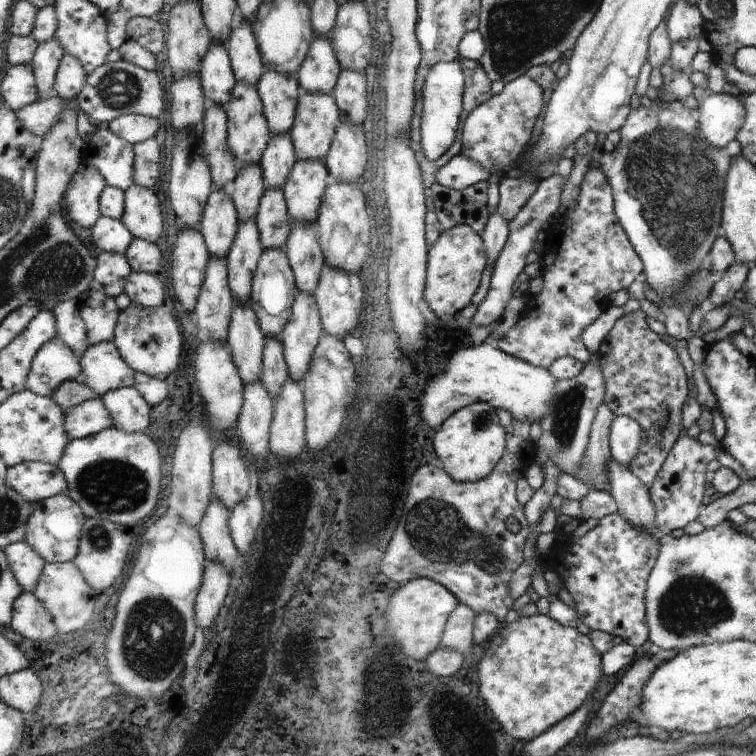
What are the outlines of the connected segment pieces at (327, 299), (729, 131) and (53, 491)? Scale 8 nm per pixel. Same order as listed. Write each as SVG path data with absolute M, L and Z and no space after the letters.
M325 262L313 297L319 307L323 330L332 336L350 338L362 306L360 278Z
M706 91L697 109L700 134L716 148L731 149L739 131L742 130L747 110L740 97L734 93Z
M42 461L24 462L10 467L5 482L33 503L59 495L67 488L63 471L57 465Z

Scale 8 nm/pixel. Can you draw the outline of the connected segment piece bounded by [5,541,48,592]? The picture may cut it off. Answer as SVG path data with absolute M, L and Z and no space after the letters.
M26 541L11 544L5 551L8 553L8 560L11 560L12 570L24 590L34 592L48 562Z

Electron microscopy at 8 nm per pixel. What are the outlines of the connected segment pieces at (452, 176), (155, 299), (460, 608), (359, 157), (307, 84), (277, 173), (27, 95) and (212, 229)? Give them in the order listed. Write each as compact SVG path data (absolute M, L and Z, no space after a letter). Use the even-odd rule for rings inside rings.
M461 153L453 156L436 174L436 183L456 190L464 190L473 184L492 179L488 170Z
M131 271L125 282L124 293L130 302L136 302L144 308L156 308L164 304L164 286L156 274Z
M458 604L452 614L448 616L448 622L442 632L441 646L456 650L458 654L468 654L473 646L473 630L476 613L466 604Z
M343 120L336 128L335 140L331 144L324 163L330 182L357 184L366 166L366 144L362 127Z
M315 35L314 41L303 66L296 74L299 88L310 94L320 92L324 96L330 96L339 80L342 65L335 55L330 39Z
M291 132L271 136L259 162L266 190L276 190L276 188L283 190L291 176L292 167L297 162Z
M32 64L10 65L2 82L1 95L15 111L30 106L34 100L37 100L39 88Z
M212 187L199 231L211 258L225 259L228 256L239 231L239 212L236 212L229 192Z

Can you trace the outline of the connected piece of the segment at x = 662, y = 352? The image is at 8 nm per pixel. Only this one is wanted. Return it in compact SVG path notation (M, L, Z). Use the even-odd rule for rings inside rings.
M641 309L621 316L600 348L600 366L606 380L606 406L615 415L636 419L642 428L640 450L628 470L649 487L681 435L682 404L688 396L688 384L680 360L676 362L676 350L664 344L646 324L646 314Z

